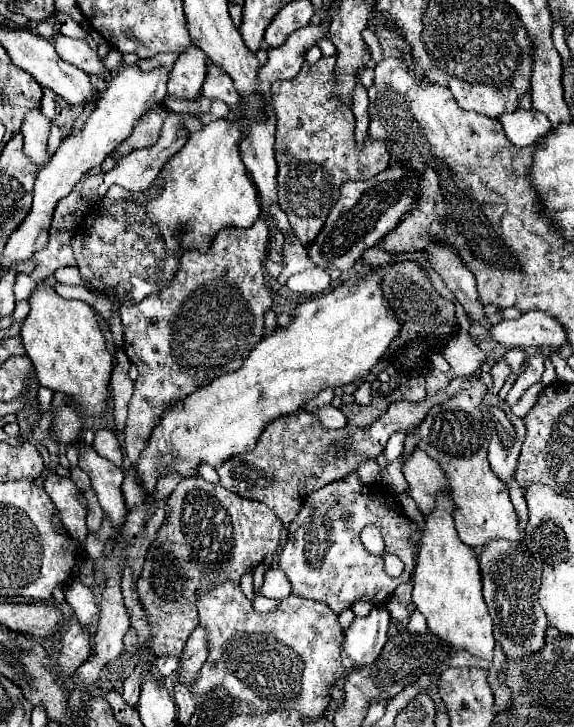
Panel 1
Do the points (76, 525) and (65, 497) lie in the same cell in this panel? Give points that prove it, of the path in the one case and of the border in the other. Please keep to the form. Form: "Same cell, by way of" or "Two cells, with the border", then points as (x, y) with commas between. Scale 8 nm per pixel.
Same cell, by way of (72, 510)

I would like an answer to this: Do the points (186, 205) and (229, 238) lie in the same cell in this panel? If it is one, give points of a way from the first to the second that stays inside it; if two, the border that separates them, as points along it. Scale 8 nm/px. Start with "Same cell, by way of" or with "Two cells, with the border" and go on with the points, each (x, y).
Two cells, with the border (179, 269), (183, 252), (187, 250), (208, 252), (211, 240), (220, 231), (231, 228), (249, 229), (264, 215)

